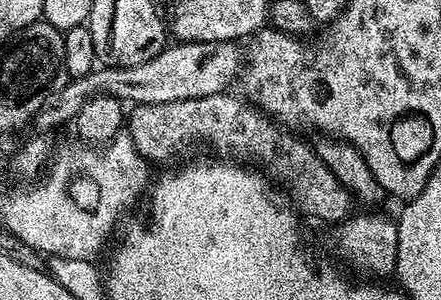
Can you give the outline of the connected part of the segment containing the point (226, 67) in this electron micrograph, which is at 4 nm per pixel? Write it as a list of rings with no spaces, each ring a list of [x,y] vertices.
[[[177,42],[143,64],[129,66],[99,66],[85,76],[70,79],[62,89],[50,94],[35,113],[36,131],[55,130],[59,125],[74,121],[85,102],[93,96],[109,95],[132,105],[172,103],[173,100],[200,99],[226,91],[241,70],[240,47],[231,42]]]

